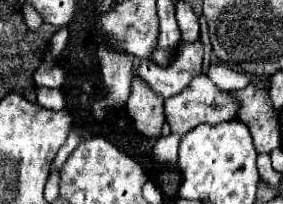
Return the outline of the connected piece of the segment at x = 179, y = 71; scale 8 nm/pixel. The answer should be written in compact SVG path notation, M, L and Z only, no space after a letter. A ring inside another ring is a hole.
M200 41L196 43L182 43L176 61L169 67L161 67L142 61L136 69L136 77L146 83L156 95L160 93L162 99L180 93L187 87L192 79L202 72L204 45Z

